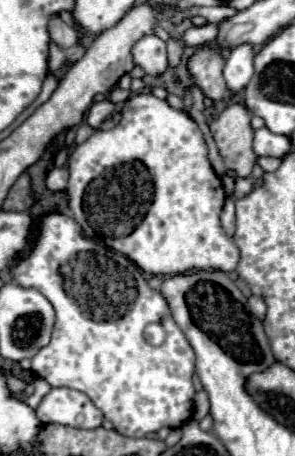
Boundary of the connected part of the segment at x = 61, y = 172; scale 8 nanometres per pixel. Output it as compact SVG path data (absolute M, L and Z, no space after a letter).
M54 167L46 177L46 187L50 191L64 191L68 183L68 169L66 167Z

